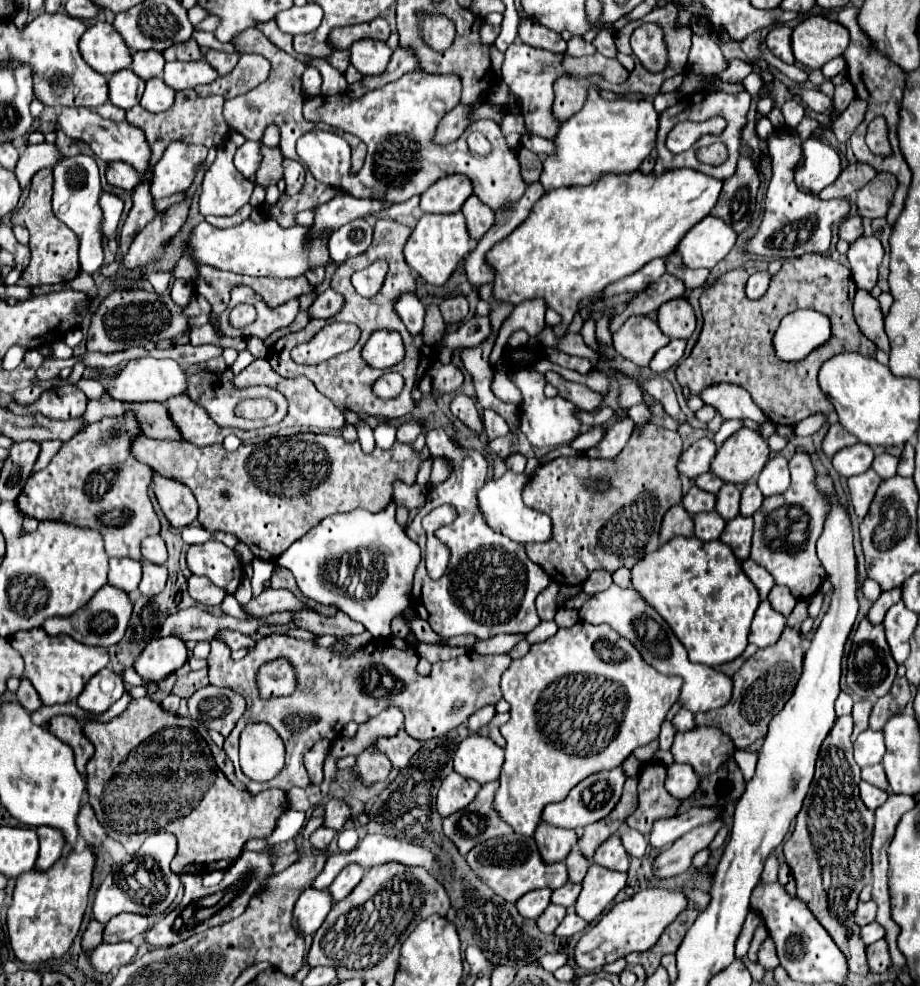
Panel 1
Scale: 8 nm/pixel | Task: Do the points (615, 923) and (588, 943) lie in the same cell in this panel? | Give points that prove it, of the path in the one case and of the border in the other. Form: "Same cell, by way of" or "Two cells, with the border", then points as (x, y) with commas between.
Same cell, by way of (600, 929)

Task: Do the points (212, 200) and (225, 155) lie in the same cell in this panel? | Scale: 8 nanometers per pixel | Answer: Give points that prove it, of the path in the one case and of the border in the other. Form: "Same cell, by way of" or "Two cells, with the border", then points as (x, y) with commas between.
Same cell, by way of (210, 198)

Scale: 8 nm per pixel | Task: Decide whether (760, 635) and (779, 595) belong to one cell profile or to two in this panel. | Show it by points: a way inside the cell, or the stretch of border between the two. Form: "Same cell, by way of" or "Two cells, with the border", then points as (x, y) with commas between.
Two cells, with the border (768, 599), (770, 605), (778, 613), (781, 613), (783, 614), (783, 616), (786, 617)

